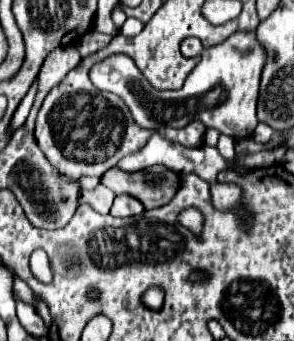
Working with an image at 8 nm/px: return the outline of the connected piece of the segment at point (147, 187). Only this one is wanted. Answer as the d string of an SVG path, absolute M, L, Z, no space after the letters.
M113 167L103 175L103 183L115 191L115 195L125 193L139 199L145 209L157 209L175 197L181 177L179 173L167 171L167 167L147 167L147 171L137 171L135 175Z

